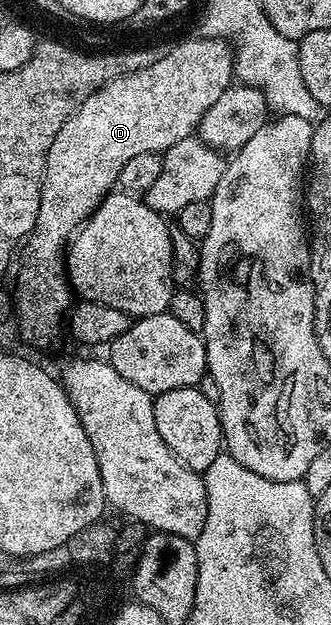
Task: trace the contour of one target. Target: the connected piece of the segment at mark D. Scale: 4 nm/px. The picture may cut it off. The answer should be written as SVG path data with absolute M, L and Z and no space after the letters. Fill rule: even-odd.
M197 38L198 40L186 40L183 44L178 44L175 48L166 48L159 60L152 62L152 66L144 66L144 70L136 70L132 74L124 74L120 78L116 78L112 82L105 84L100 90L96 90L90 97L81 104L77 110L68 118L68 122L64 122L64 126L60 126L60 134L56 134L56 138L52 142L52 146L46 155L46 170L42 177L42 197L40 198L40 206L36 214L36 226L30 231L24 243L20 248L20 256L22 252L22 265L18 268L18 296L16 292L16 320L18 316L18 328L22 331L22 336L26 340L31 340L34 344L46 344L58 332L58 327L62 324L62 315L69 313L72 308L72 288L70 285L70 277L66 272L66 249L79 227L86 223L89 218L98 209L99 202L106 196L109 196L112 189L117 185L120 170L124 170L124 162L128 162L128 158L133 158L135 154L144 154L145 152L160 152L165 154L172 146L176 146L176 142L180 142L180 138L188 138L195 135L198 130L198 124L204 118L204 114L208 110L208 106L212 106L216 102L216 98L220 98L220 94L224 94L226 88L231 87L232 81L235 79L234 74L234 53L231 45L224 40L216 40L213 38Z

